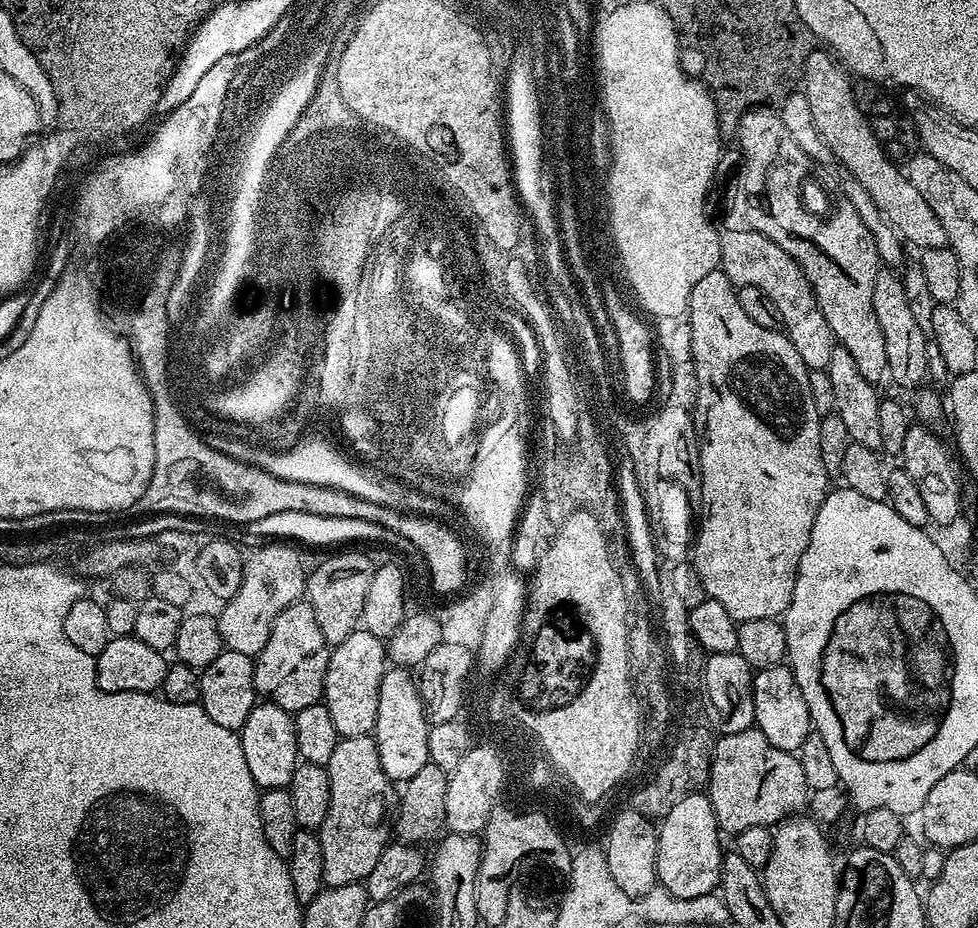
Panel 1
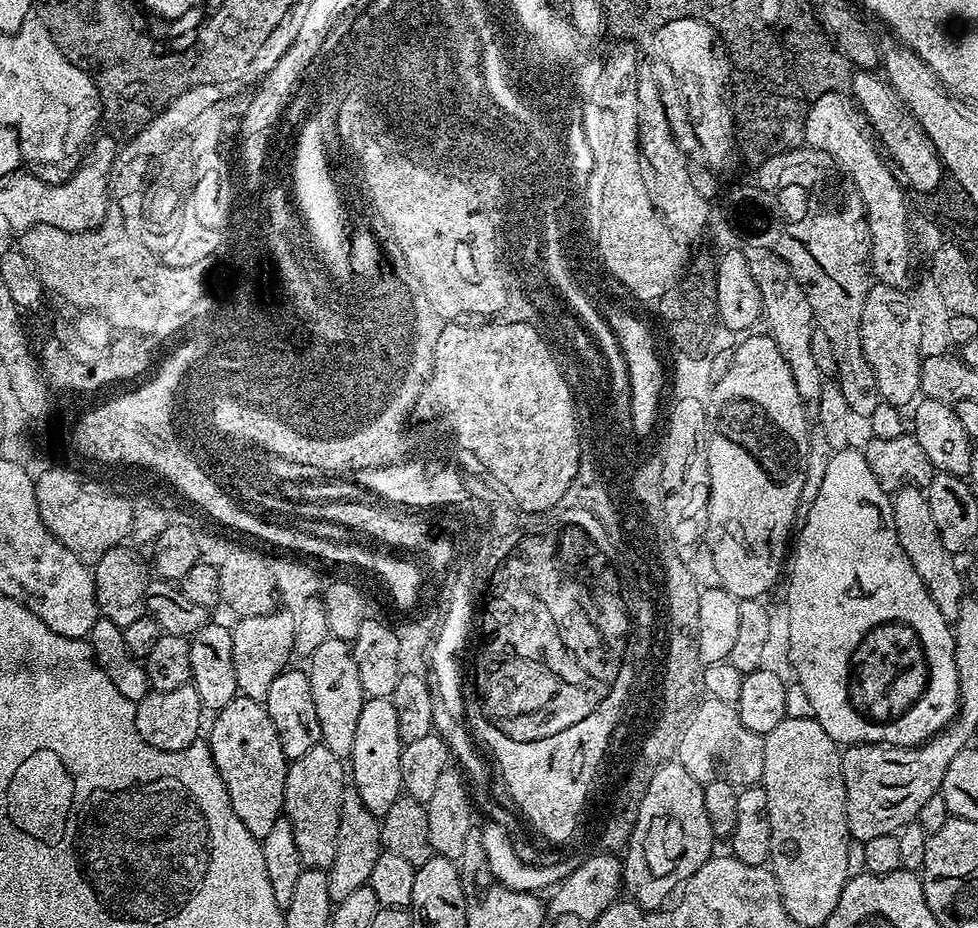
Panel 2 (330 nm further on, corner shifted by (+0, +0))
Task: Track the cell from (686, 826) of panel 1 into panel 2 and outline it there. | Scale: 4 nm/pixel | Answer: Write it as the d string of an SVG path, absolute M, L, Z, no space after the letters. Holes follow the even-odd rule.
M678 762L661 764L646 786L636 820L632 823L632 837L628 840L622 856L622 884L627 895L645 910L663 908L676 889L714 855L712 843L714 837L710 830L710 818L706 818L706 802L701 781L694 779Z

